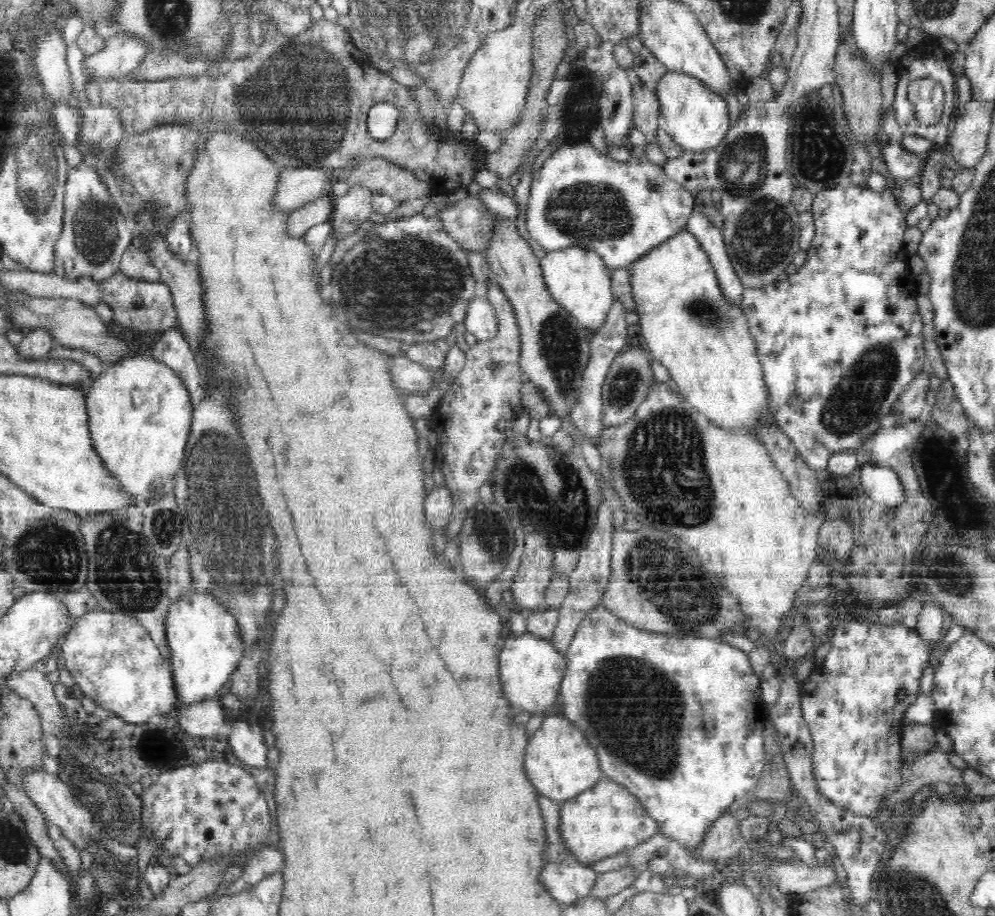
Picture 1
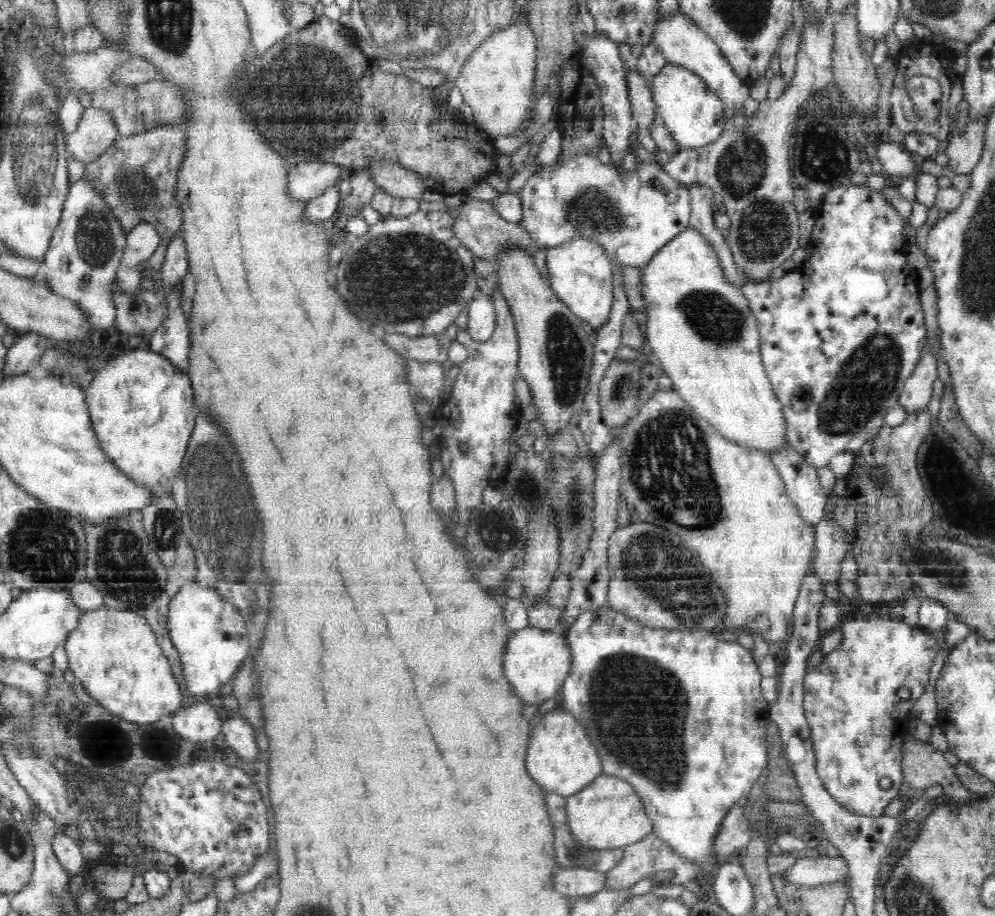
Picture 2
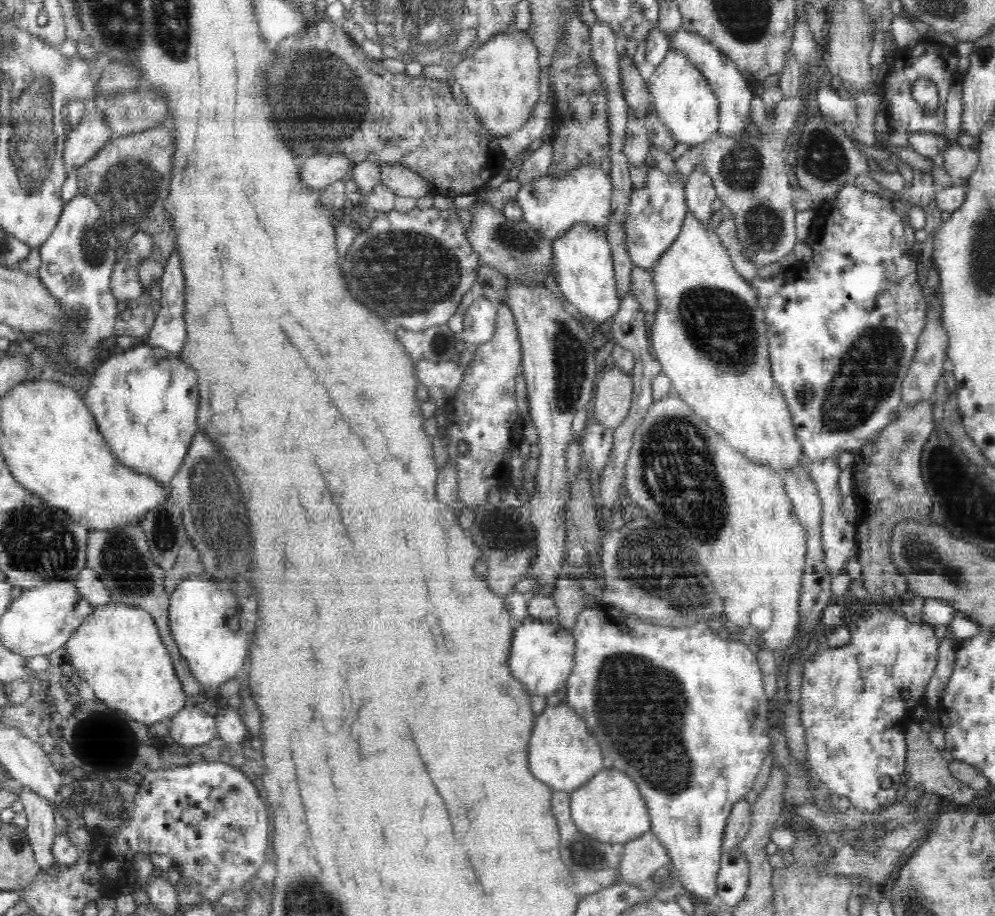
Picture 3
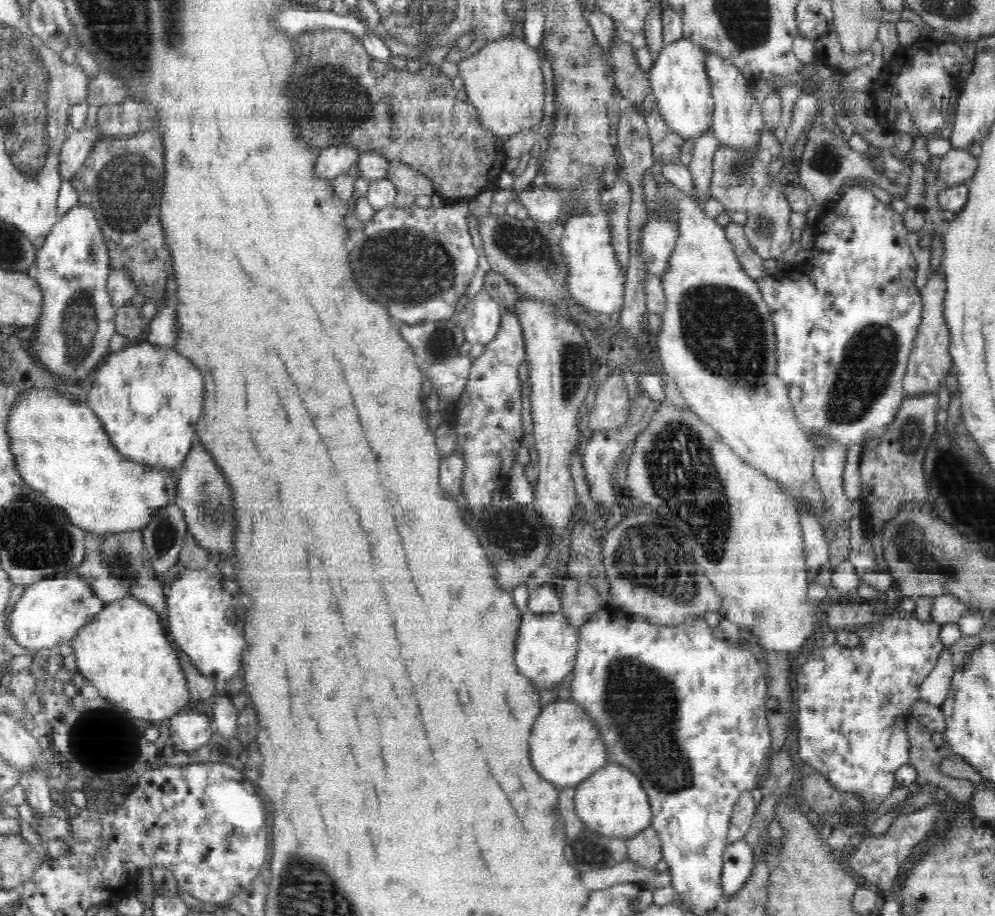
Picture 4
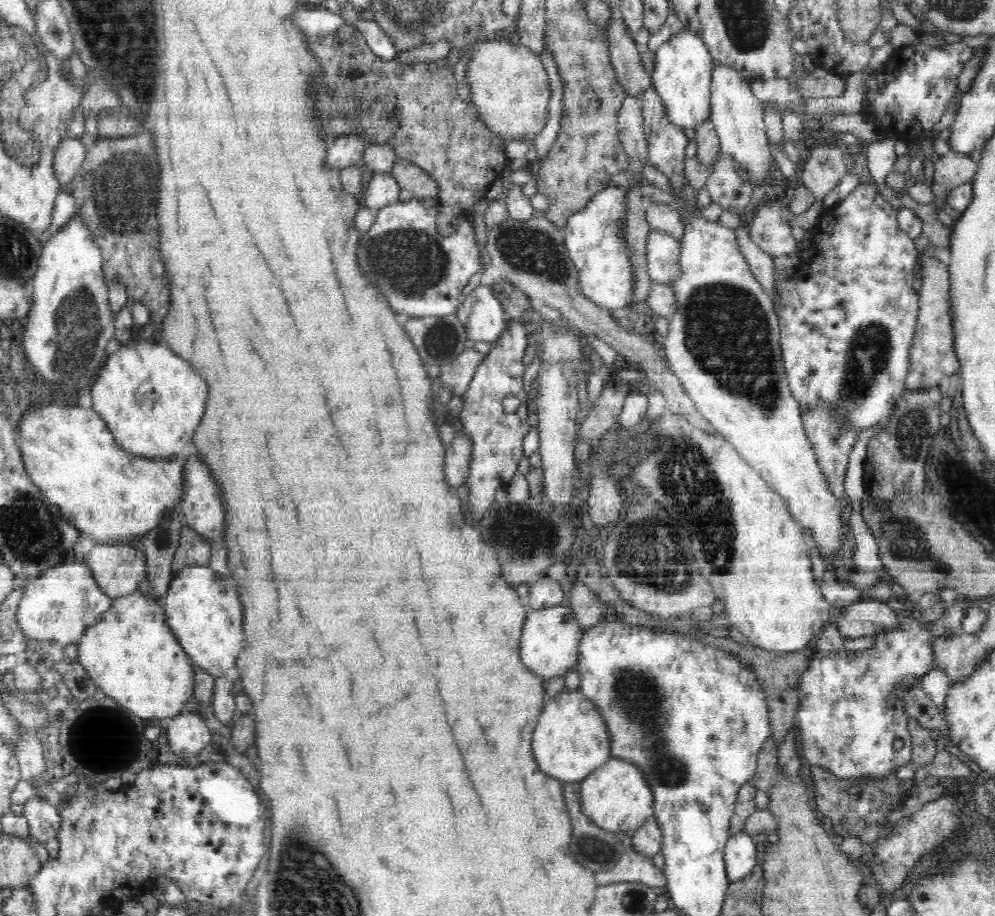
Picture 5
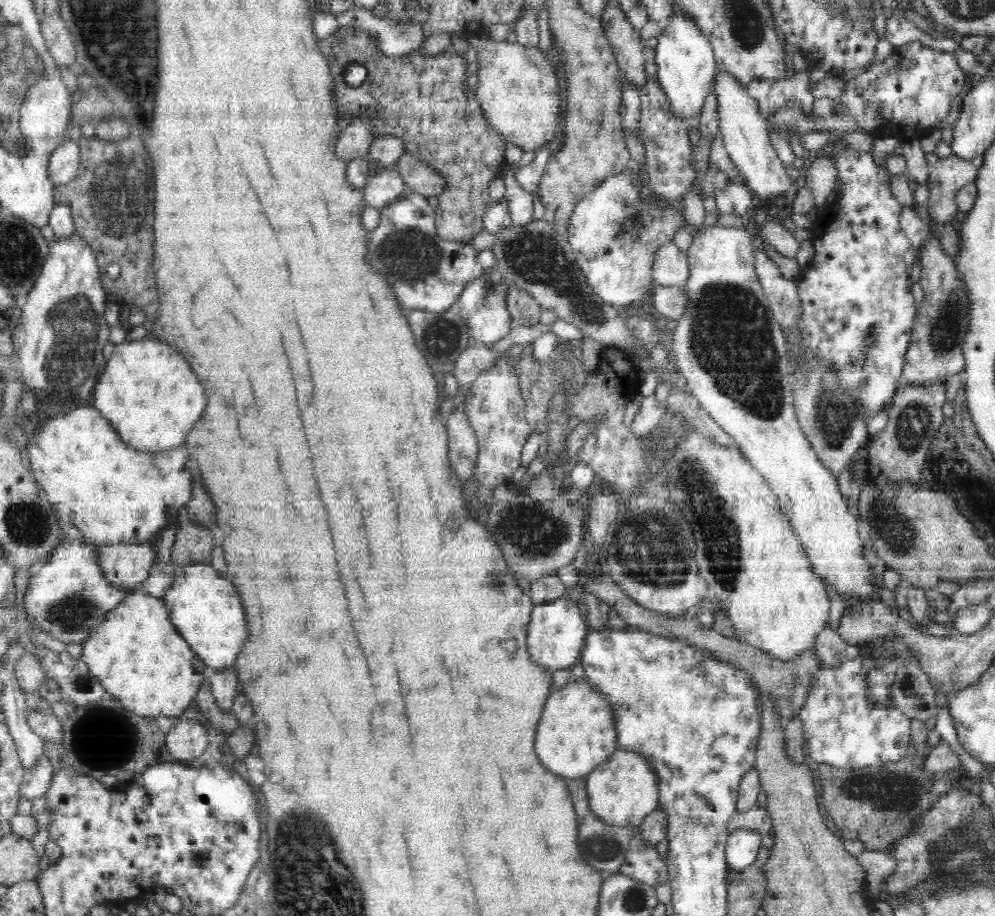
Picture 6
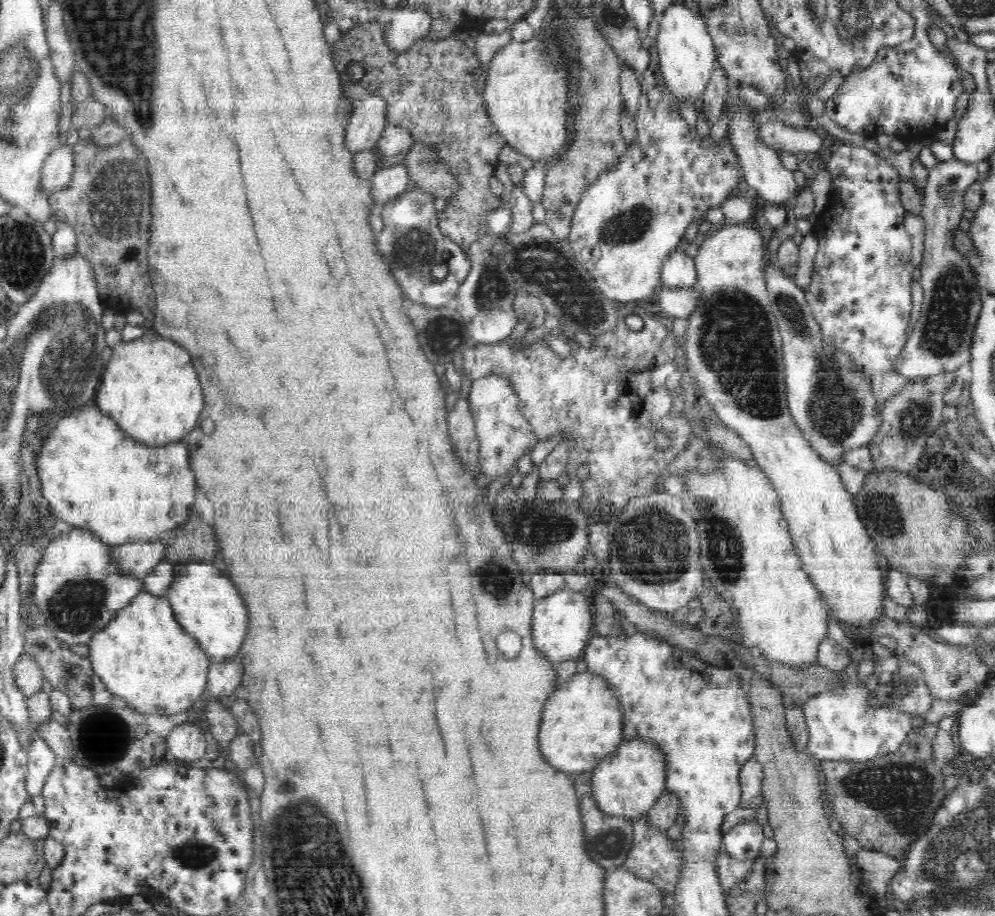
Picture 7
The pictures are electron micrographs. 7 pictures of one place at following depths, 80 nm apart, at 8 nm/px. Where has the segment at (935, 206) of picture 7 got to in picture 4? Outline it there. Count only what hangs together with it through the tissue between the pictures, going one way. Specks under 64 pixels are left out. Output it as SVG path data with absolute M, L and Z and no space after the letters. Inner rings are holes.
M952 148L946 155L941 156L938 164L938 180L946 183L946 189L964 184L976 173L977 158L968 151ZM934 274L921 292L922 316L916 334L914 348L907 364L907 373L903 380L903 391L906 397L934 393L939 389L942 378L946 377L950 364L953 364L949 353L951 333L944 318L944 303L947 292L947 281L942 274Z

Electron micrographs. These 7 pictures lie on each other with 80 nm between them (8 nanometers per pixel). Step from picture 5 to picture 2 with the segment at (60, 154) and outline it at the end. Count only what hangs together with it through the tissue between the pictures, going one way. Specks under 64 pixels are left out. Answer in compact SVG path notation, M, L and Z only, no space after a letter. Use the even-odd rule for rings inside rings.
M91 106L84 109L76 130L66 136L65 141L70 160L80 161L86 166L111 148L119 137L109 111Z

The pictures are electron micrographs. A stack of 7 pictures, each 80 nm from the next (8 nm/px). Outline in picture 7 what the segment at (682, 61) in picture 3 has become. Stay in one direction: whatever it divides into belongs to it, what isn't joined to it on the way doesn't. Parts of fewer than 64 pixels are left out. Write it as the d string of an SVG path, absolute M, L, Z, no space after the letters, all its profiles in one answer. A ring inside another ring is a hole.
M678 4L668 6L660 24L662 26L659 26L655 45L658 48L659 70L664 78L664 84L677 99L689 98L696 101L703 96L717 60L716 47L711 33L707 31L706 20L694 14L690 6L686 8Z

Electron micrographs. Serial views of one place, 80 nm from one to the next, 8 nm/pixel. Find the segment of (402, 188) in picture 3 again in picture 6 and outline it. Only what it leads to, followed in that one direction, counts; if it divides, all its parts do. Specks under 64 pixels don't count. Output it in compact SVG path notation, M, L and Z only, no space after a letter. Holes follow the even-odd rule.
M410 155L400 156L393 168L400 173L404 185L426 198L439 196L448 188L446 181L438 173L434 173L432 167L420 163Z

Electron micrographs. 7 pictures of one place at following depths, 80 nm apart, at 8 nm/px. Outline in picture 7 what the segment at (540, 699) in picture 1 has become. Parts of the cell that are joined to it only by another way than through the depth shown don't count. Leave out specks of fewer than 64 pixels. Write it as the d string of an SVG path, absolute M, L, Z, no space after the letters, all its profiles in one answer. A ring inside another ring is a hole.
M558 589L535 601L532 621L532 637L536 649L555 664L578 659L590 642L592 634L592 610L582 594Z

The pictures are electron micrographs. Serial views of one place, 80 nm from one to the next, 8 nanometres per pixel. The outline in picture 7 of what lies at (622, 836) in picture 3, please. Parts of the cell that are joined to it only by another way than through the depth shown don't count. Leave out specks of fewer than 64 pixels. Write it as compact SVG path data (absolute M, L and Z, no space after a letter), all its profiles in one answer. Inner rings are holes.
M632 737L622 741L618 748L601 760L591 772L591 788L599 808L604 812L615 813L616 816L629 817L633 821L642 813L648 813L665 792L668 763L664 749L656 741L648 741L644 737Z

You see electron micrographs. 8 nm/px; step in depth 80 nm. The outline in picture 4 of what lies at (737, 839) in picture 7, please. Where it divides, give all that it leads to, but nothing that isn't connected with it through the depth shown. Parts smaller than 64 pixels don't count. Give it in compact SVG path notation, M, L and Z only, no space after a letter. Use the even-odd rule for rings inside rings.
M745 840L727 844L723 854L721 883L724 894L734 898L738 890L742 890L746 880L756 864L754 850Z

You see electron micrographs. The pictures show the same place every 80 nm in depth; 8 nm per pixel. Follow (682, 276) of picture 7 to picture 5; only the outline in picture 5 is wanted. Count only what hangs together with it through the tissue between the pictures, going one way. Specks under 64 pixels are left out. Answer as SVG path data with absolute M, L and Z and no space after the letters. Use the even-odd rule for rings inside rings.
M666 232L647 238L647 271L654 284L670 285L682 275L679 268L679 242Z

